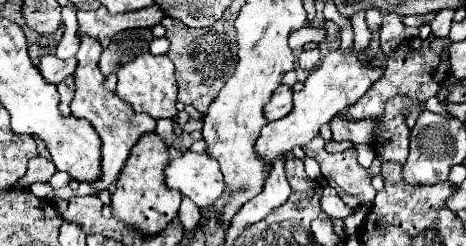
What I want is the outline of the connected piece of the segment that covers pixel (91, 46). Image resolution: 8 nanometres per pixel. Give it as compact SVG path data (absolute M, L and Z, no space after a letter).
M89 35L81 39L81 47L77 51L77 71L75 71L75 97L71 101L71 115L73 117L83 117L87 119L95 131L99 133L101 141L103 141L103 147L101 147L101 153L103 153L103 175L97 183L93 183L93 187L97 191L103 191L109 187L111 181L117 179L121 167L125 165L125 159L129 157L129 151L131 147L137 143L137 139L143 135L143 133L149 133L149 131L155 131L155 119L149 117L149 115L139 115L135 111L131 111L131 105L121 101L117 97L117 93L113 91L107 91L103 89L103 81L105 81L105 75L99 71L99 55L101 55L103 47L97 39L91 39Z

